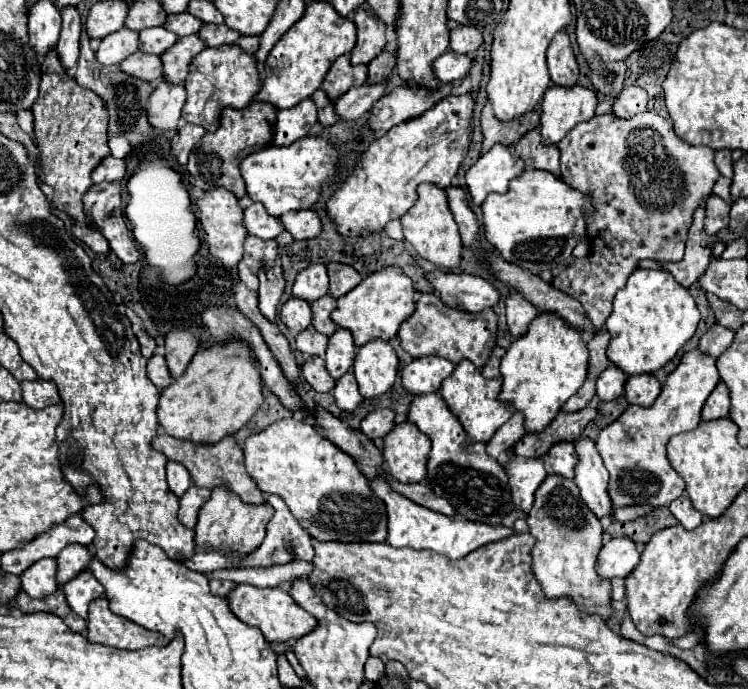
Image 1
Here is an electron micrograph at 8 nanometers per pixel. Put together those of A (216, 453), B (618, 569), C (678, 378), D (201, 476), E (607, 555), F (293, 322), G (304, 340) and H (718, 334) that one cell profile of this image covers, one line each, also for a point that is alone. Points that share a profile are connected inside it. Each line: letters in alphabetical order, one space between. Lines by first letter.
A D
B E
C
F
G
H

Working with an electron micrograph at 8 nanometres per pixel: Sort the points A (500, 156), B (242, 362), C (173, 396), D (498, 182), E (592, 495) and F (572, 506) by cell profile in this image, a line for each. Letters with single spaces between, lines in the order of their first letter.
A D
B C
E
F

